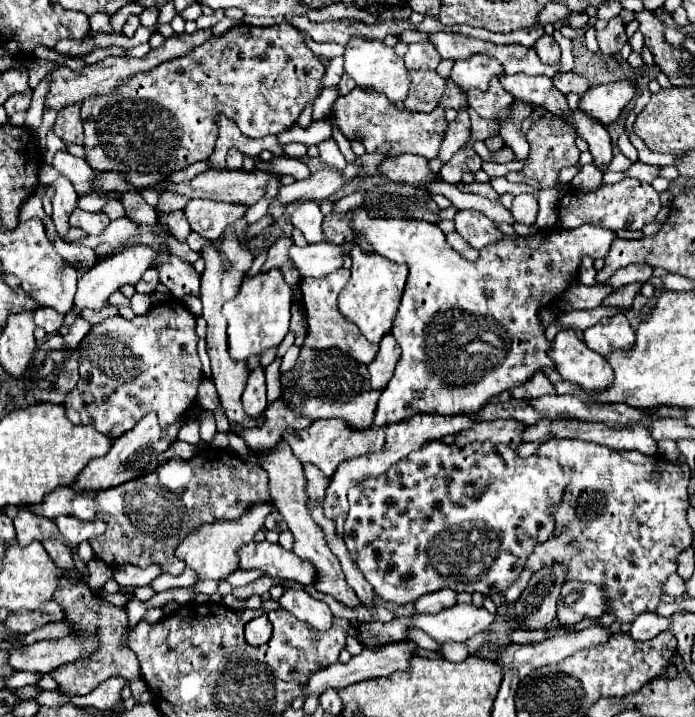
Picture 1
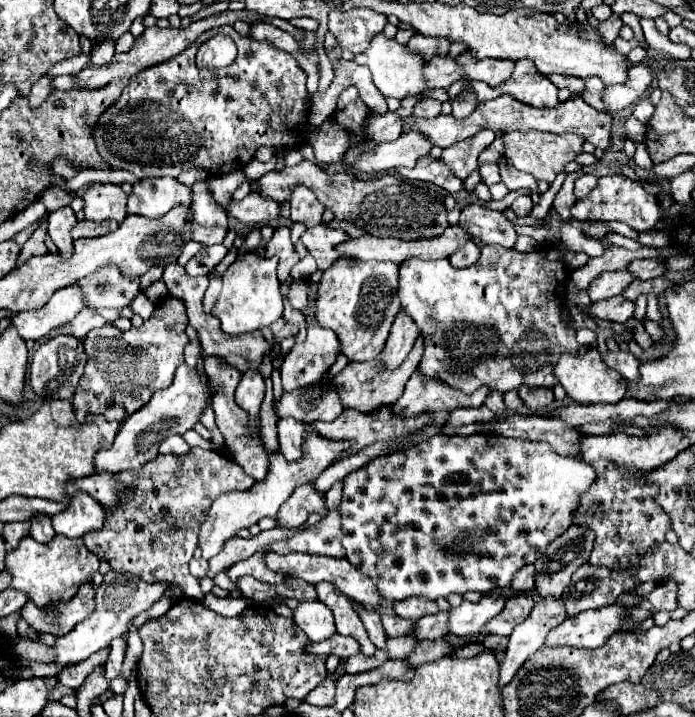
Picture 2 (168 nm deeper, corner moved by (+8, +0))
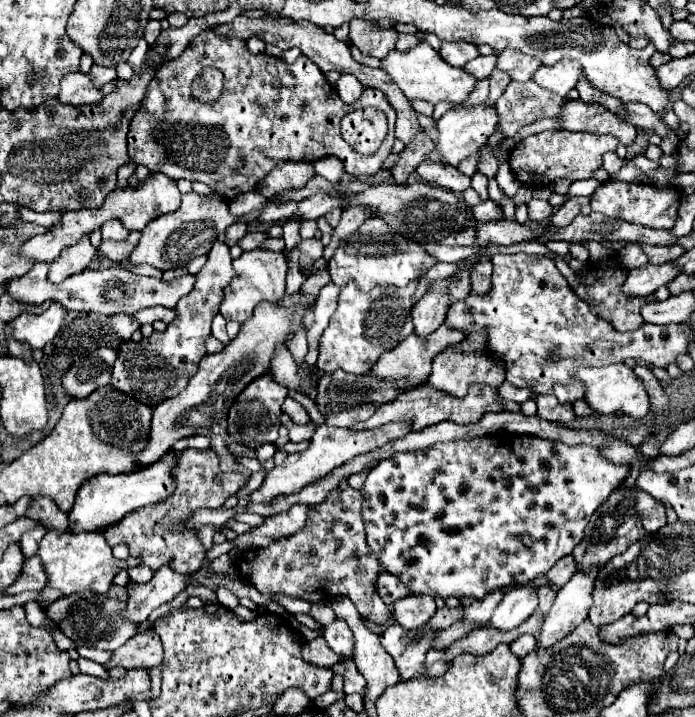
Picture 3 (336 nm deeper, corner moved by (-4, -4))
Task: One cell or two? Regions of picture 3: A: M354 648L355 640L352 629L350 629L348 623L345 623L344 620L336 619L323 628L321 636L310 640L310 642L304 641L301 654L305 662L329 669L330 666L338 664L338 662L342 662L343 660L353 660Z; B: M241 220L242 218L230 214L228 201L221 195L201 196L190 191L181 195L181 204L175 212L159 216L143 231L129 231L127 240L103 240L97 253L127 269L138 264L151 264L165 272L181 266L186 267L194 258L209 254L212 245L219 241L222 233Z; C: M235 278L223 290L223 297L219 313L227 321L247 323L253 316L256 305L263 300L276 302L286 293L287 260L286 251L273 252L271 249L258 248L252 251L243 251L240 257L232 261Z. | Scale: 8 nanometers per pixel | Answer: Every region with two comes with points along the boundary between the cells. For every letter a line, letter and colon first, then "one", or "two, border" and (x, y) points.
A: two, border (322, 634), (327, 645), (343, 659)
B: two, border (141, 231), (140, 238), (128, 259), (122, 260), (118, 264)
C: one

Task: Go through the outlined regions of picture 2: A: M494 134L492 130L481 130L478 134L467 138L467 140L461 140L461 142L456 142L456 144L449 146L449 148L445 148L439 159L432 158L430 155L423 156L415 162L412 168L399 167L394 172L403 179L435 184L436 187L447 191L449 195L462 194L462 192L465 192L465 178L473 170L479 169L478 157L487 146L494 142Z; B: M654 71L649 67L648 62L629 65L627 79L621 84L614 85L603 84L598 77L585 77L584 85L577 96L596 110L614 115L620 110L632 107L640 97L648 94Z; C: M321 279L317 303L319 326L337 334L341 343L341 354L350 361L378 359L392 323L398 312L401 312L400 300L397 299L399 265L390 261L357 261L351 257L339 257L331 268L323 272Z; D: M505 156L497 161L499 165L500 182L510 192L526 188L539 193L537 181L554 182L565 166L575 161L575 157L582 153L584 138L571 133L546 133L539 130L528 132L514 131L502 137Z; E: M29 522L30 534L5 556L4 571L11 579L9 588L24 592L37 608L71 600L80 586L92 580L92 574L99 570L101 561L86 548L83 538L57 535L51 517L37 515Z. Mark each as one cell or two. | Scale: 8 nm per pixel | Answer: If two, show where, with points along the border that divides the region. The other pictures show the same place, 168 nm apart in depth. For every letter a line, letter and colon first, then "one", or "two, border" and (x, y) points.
A: two, border (438, 159), (451, 171), (463, 181)
B: two, border (605, 85), (600, 92), (600, 100), (604, 110)
C: one
D: two, border (505, 154), (515, 167), (530, 174), (536, 181)
E: two, border (28, 535), (42, 543), (50, 541), (57, 535)

